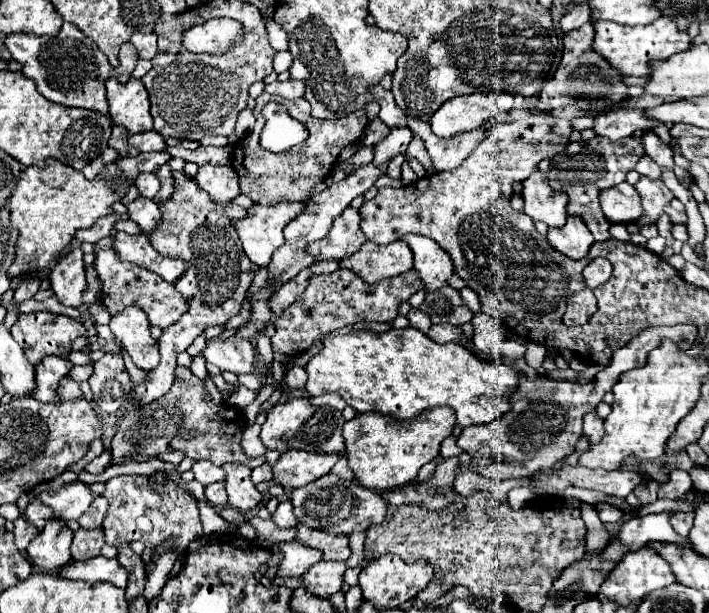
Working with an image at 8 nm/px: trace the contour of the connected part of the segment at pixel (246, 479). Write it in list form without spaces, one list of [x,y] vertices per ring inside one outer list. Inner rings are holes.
[[[224,463],[222,469],[226,471],[228,505],[244,513],[252,511],[262,501],[262,493],[250,479],[252,469],[242,463]]]

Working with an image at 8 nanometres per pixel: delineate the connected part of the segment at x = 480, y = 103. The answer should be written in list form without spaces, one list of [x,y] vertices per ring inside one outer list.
[[[474,93],[444,103],[430,119],[432,131],[440,137],[454,137],[478,129],[486,119],[508,113],[514,107],[510,93]]]

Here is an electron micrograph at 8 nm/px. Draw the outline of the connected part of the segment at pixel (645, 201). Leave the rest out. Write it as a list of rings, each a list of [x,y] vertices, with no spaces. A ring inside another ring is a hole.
[[[640,177],[640,181],[636,183],[636,189],[642,197],[642,207],[644,207],[644,215],[638,221],[638,225],[642,227],[658,219],[664,207],[672,201],[672,193],[668,191],[662,179],[648,179],[648,177]]]

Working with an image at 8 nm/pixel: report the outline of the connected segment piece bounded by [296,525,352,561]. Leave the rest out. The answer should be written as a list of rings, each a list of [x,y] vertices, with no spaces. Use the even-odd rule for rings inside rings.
[[[298,525],[298,541],[306,543],[308,547],[320,549],[324,553],[324,561],[346,561],[350,557],[350,541],[346,535],[330,535],[326,531],[310,529],[306,525]]]

